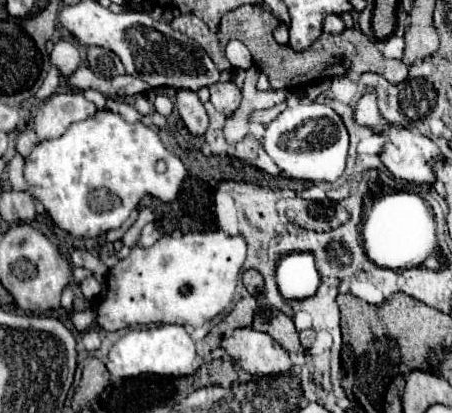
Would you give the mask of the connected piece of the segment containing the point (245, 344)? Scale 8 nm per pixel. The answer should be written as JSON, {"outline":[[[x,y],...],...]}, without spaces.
{"outline":[[[254,328],[234,330],[226,352],[250,374],[280,374],[292,368],[290,354],[272,336]]]}

